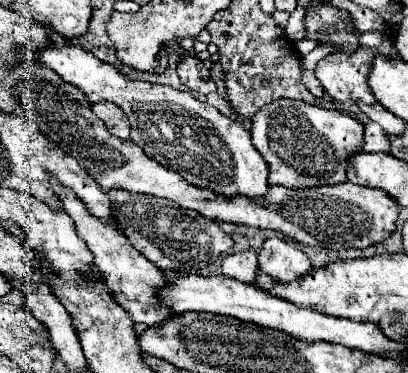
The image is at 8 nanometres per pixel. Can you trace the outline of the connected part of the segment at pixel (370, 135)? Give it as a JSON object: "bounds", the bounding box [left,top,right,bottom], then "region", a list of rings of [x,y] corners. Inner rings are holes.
{"bounds":[364,123,390,153],"region":[[[368,123],[366,125],[366,131],[364,131],[364,151],[384,151],[384,153],[390,153],[390,139],[388,135],[384,133],[384,129],[380,129],[380,125],[376,123]]]}

